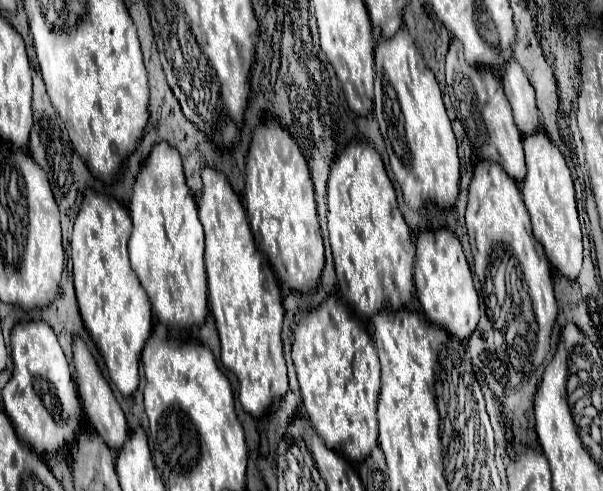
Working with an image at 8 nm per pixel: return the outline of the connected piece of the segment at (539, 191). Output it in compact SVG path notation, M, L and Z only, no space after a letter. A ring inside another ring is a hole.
M539 129L539 133L523 137L525 161L527 161L527 177L523 181L523 201L531 215L533 233L537 241L543 245L547 259L551 265L569 279L575 279L581 271L583 261L583 235L577 215L575 203L575 187L573 177L567 167L567 161L559 147Z

